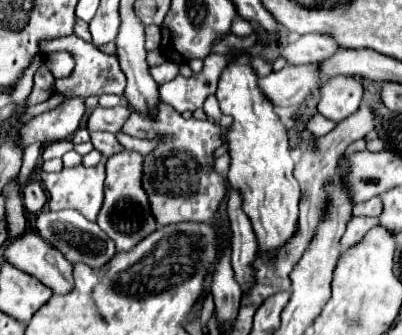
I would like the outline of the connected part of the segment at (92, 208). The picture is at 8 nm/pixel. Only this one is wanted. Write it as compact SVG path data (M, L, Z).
M102 159L94 167L78 165L74 169L62 169L60 173L42 173L50 211L74 209L88 221L96 221L104 199L104 163Z

